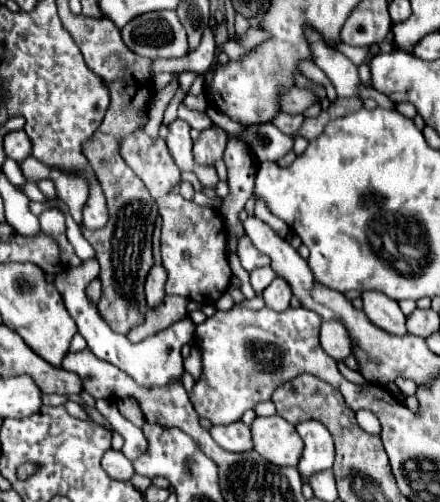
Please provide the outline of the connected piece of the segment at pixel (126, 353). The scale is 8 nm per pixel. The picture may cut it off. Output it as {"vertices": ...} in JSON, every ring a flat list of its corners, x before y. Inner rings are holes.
{"vertices":[[89,259,83,261,79,267,66,269,55,277,55,287,61,293,65,307,69,311,69,315,73,317,73,321,79,327,79,333,85,337,89,349,101,357,103,361,113,363,115,367,119,367,121,371,125,371,129,377,133,377,139,385,147,385,147,387,155,387,155,385,167,385,167,381,181,381,183,375,183,359,181,359,181,347,185,343,189,343,193,339,193,331,195,325,189,317,175,321,171,327,167,327,163,333,157,333,155,337,147,337,145,341,133,345,127,337,117,335,107,323,105,319,99,315,99,309,95,303,89,301,85,289,87,285,99,275,99,263,97,259]]}

